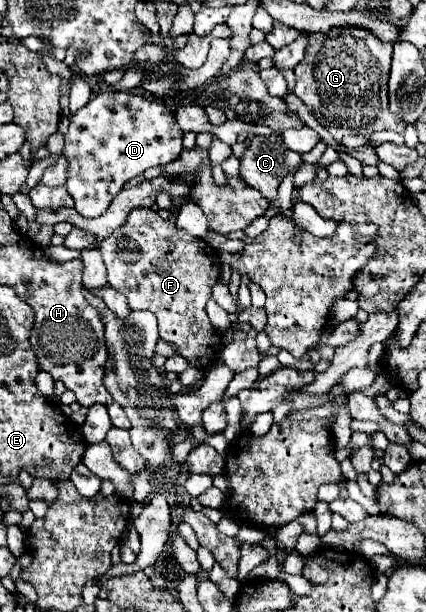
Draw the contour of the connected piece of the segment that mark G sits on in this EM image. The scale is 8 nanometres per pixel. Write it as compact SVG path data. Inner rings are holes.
M357 26L331 28L327 34L309 34L305 58L295 66L297 84L293 92L337 142L349 134L349 124L359 124L357 128L363 134L377 132L375 128L405 128L405 122L389 112L387 80L391 50L393 44L383 44L369 30Z

